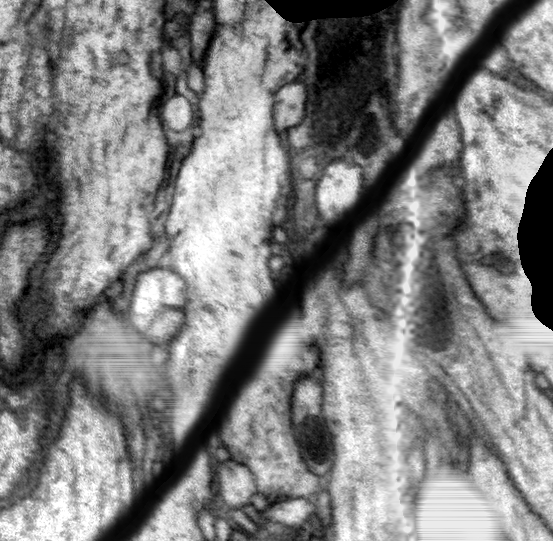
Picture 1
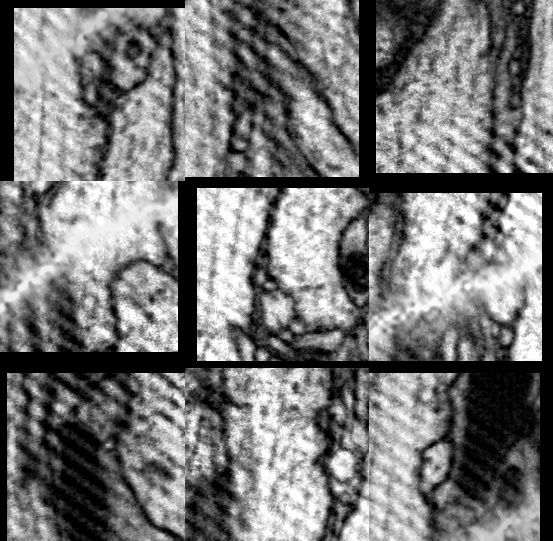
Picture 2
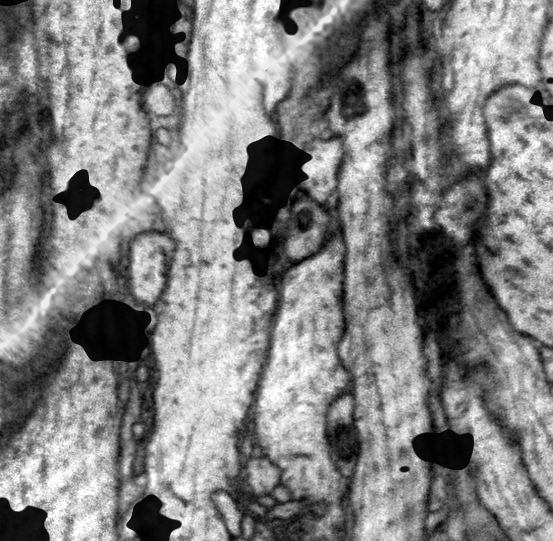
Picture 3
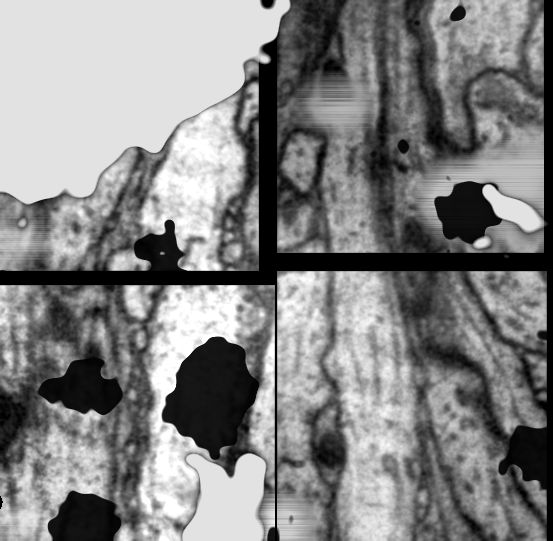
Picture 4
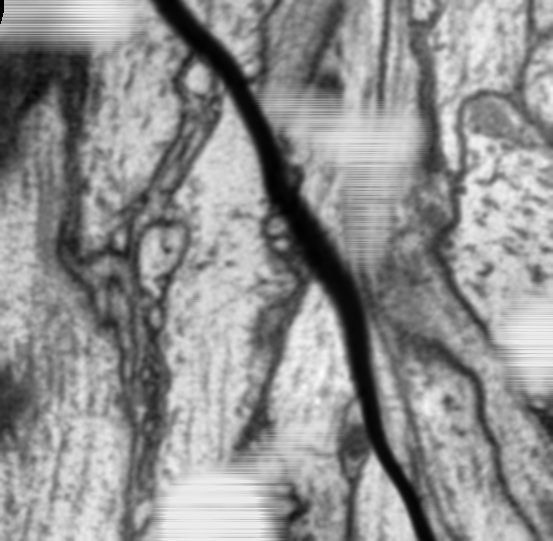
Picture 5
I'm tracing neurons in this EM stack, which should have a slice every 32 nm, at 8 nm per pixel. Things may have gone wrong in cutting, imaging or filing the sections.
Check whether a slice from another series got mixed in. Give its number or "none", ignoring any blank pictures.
none

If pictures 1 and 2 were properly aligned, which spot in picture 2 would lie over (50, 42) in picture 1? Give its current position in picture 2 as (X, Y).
(221, 402)

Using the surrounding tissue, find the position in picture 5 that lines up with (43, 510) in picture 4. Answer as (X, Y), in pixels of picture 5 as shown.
(55, 491)

